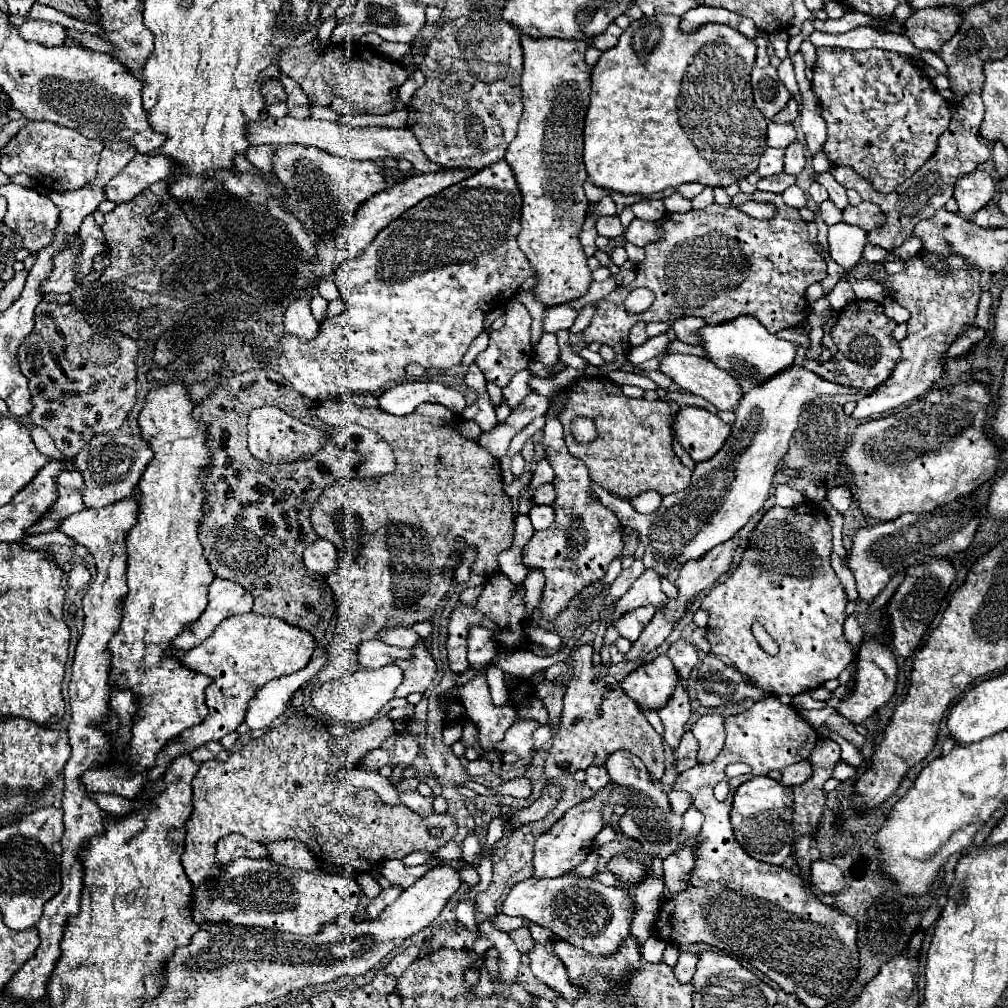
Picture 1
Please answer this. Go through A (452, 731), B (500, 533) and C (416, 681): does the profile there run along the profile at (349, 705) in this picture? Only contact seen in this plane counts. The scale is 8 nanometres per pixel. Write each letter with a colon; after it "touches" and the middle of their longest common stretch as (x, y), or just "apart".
A: apart
B: touches (341, 675)
C: touches (402, 677)

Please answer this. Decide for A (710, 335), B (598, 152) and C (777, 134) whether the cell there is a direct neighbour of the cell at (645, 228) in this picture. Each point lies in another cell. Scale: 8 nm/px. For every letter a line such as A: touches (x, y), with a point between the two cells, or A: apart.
A: apart
B: apart
C: apart

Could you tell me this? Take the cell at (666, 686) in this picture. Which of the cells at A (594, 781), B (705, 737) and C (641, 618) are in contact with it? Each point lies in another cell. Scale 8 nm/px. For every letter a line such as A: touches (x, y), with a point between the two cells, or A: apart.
A: apart
B: apart
C: apart

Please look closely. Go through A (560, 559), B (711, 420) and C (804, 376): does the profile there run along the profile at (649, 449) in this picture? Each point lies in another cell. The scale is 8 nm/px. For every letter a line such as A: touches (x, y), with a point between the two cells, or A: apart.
A: touches (571, 453)
B: touches (670, 430)
C: touches (680, 490)

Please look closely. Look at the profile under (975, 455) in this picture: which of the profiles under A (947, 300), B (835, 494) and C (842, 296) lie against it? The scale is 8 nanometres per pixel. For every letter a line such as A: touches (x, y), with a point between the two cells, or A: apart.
A: touches (921, 397)
B: touches (847, 488)
C: apart

